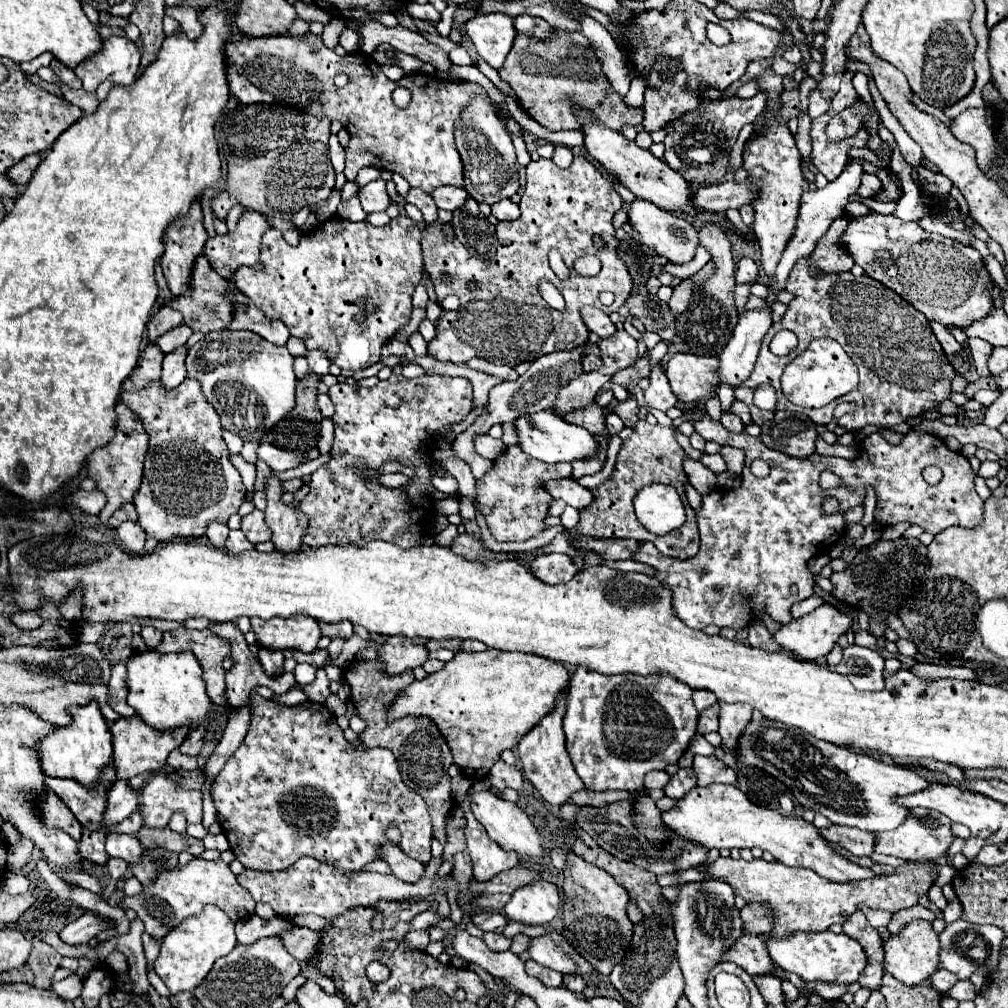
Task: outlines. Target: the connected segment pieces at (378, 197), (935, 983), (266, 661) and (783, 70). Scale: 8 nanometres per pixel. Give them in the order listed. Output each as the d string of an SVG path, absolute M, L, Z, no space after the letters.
M377 179L367 183L365 187L359 189L359 199L363 205L365 213L377 213L377 211L387 211L387 207L391 205L391 199L387 195L385 189L385 181Z
M939 969L935 975L931 975L929 983L931 983L931 989L935 989L941 995L945 995L957 983L957 977L947 969Z
M261 649L259 651L259 661L261 661L261 665L263 665L263 669L265 669L267 675L279 677L283 673L283 661L285 661L285 657L283 657L281 651Z
M775 58L773 61L773 70L778 75L787 76L793 74L794 71L800 66L799 64L790 63L783 58Z

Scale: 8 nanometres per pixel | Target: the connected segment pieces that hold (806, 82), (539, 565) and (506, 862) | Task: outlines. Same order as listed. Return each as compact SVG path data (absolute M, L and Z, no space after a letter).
M805 77L803 79L803 83L801 83L803 87L799 87L799 91L801 91L801 111L807 111L807 99L809 99L809 91L813 91L815 87L817 87L817 83L811 79L811 77Z
M541 555L531 565L529 571L539 577L541 581L547 581L551 585L569 581L579 569L583 567L583 557L569 557L569 555Z
M467 794L460 806L467 819L465 837L467 837L467 849L473 859L473 877L477 881L489 881L501 871L515 867L519 861L515 861L517 853L507 853L505 849L501 849L495 841L487 837L487 831L483 829L483 825L473 817L469 807L470 803L471 797Z

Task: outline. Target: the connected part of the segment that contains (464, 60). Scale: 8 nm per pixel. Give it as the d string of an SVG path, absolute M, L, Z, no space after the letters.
M459 46L449 53L449 58L456 65L470 65L472 60L464 47Z

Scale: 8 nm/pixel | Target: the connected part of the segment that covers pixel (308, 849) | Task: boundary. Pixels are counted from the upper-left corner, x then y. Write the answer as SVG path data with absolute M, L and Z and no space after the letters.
M255 695L247 737L217 775L213 799L231 851L247 869L281 871L307 855L345 871L363 871L365 865L379 859L379 849L389 841L385 829L393 827L393 823L401 831L397 845L403 853L421 863L431 859L427 805L419 793L403 783L393 753L381 747L367 749L349 743L335 715L321 703L305 701L303 705L287 707Z

